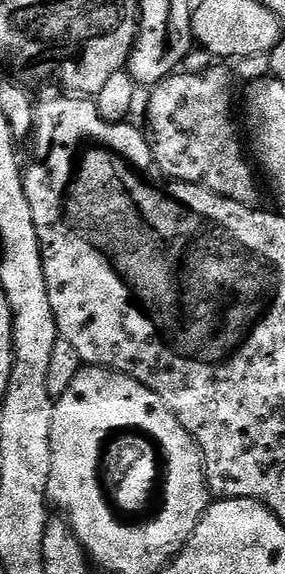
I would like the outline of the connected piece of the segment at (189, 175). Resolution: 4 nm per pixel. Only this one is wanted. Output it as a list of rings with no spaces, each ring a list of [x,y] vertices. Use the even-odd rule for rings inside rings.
[[[214,64],[212,69],[202,73],[178,71],[152,86],[150,93],[153,94],[149,97],[149,129],[147,128],[149,146],[155,163],[166,177],[210,189],[215,195],[244,205],[256,206],[257,177],[249,166],[249,157],[245,154],[245,145],[241,142],[241,133],[233,118],[233,77],[221,65],[224,64]]]

